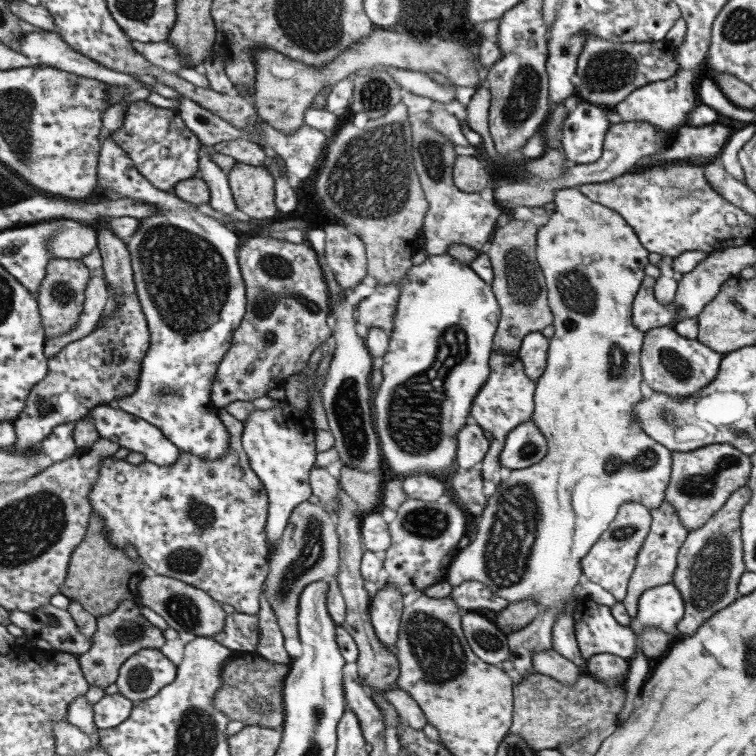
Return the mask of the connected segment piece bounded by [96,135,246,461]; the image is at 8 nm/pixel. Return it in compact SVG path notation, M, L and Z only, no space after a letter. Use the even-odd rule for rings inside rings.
M108 135L102 139L97 159L96 188L100 194L101 192L112 192L112 194L109 194L110 199L112 199L112 197L130 198L131 200L139 200L144 203L148 202L148 204L154 206L154 212L156 212L148 217L138 219L137 232L131 235L131 238L125 242L125 247L127 247L127 251L129 252L135 296L137 296L139 308L141 308L141 313L144 314L149 331L149 344L141 359L141 363L139 363L139 377L137 377L136 389L131 394L116 398L113 402L113 406L117 409L124 410L127 414L136 416L137 418L152 424L155 428L161 431L161 434L167 438L169 442L172 442L181 451L194 454L196 457L202 458L205 461L212 461L222 457L226 453L228 447L228 434L216 414L217 407L210 401L210 390L219 361L225 352L227 352L227 349L231 344L233 331L239 326L246 310L245 287L240 276L237 261L237 250L241 246L239 238L237 238L236 234L233 234L231 230L227 230L226 226L223 226L218 220L215 220L213 217L206 215L202 210L199 210L196 205L191 205L190 203L177 198L171 190L162 191L151 186L151 184L147 182L147 179L143 178L137 172L131 159L124 154L123 149L119 148Z

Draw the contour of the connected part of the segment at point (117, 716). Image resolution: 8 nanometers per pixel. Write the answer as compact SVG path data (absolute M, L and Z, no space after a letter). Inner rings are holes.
M118 692L102 697L92 704L96 729L111 729L127 720L135 703Z

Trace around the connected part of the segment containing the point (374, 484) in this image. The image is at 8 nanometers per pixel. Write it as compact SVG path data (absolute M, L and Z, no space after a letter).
M344 465L338 480L339 488L355 502L356 513L373 509L383 483L378 471L363 472Z

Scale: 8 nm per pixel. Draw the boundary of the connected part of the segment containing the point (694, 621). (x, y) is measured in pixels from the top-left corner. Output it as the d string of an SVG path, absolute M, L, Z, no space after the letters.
M747 486L734 490L704 526L688 531L677 551L671 583L677 587L684 604L683 616L676 624L681 637L691 636L713 613L727 606L738 595L738 578L746 570L742 561L739 512L749 499Z

